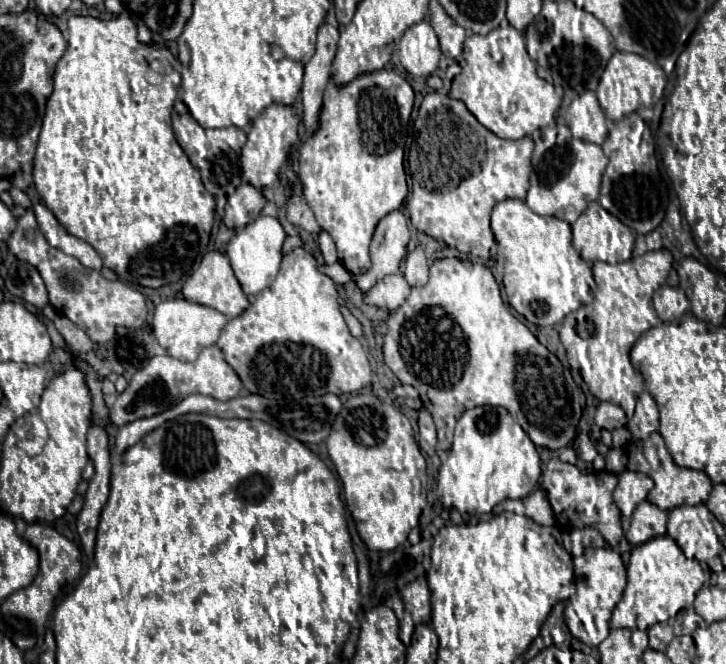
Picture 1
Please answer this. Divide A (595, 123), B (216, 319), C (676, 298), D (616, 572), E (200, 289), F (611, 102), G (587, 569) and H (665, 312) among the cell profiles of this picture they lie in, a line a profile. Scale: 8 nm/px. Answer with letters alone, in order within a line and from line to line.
A
B
C H
D G
E
F

